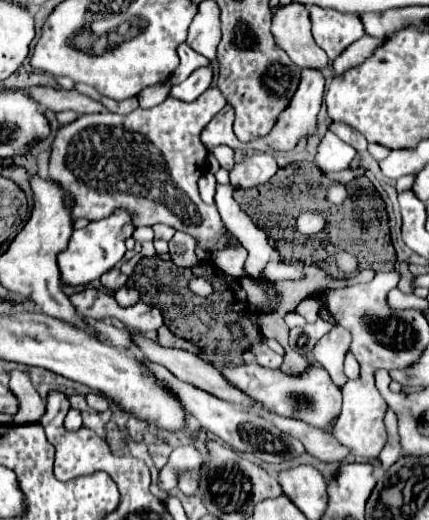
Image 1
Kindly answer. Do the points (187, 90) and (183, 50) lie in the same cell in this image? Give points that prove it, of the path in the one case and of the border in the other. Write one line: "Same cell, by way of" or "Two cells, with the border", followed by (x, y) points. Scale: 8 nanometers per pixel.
Two cells, with the border (173, 84), (182, 83), (182, 81), (188, 79), (188, 77), (190, 77), (190, 75), (194, 73), (194, 71), (197, 71), (202, 67), (210, 65)

